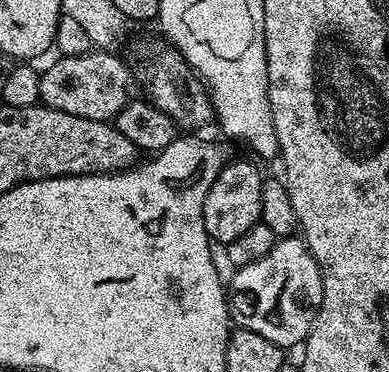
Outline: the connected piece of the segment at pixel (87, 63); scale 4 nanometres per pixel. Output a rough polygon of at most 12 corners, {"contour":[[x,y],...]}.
{"contour":[[111,50],[59,56],[40,101],[77,118],[114,121],[133,72]]}

